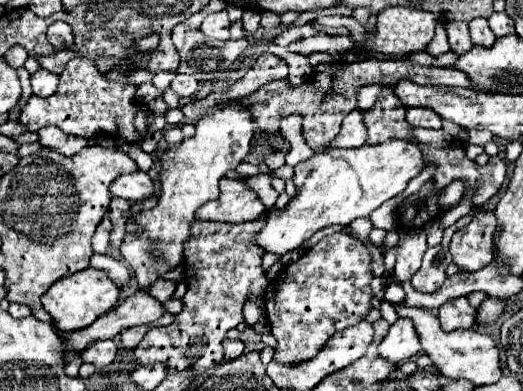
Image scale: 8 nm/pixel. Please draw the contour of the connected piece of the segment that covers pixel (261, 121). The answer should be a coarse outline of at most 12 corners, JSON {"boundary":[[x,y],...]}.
{"boundary":[[405,59],[331,63],[299,87],[271,81],[243,101],[275,141],[289,113],[319,153],[357,109],[361,87],[469,87],[453,67]]}

